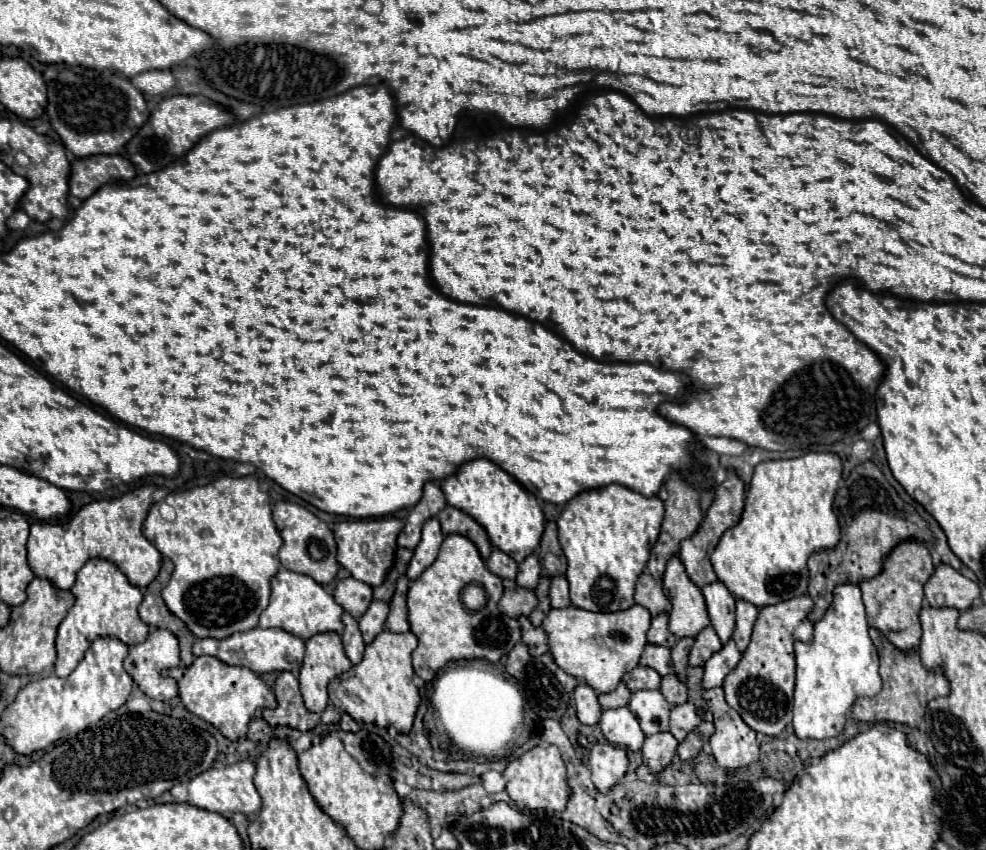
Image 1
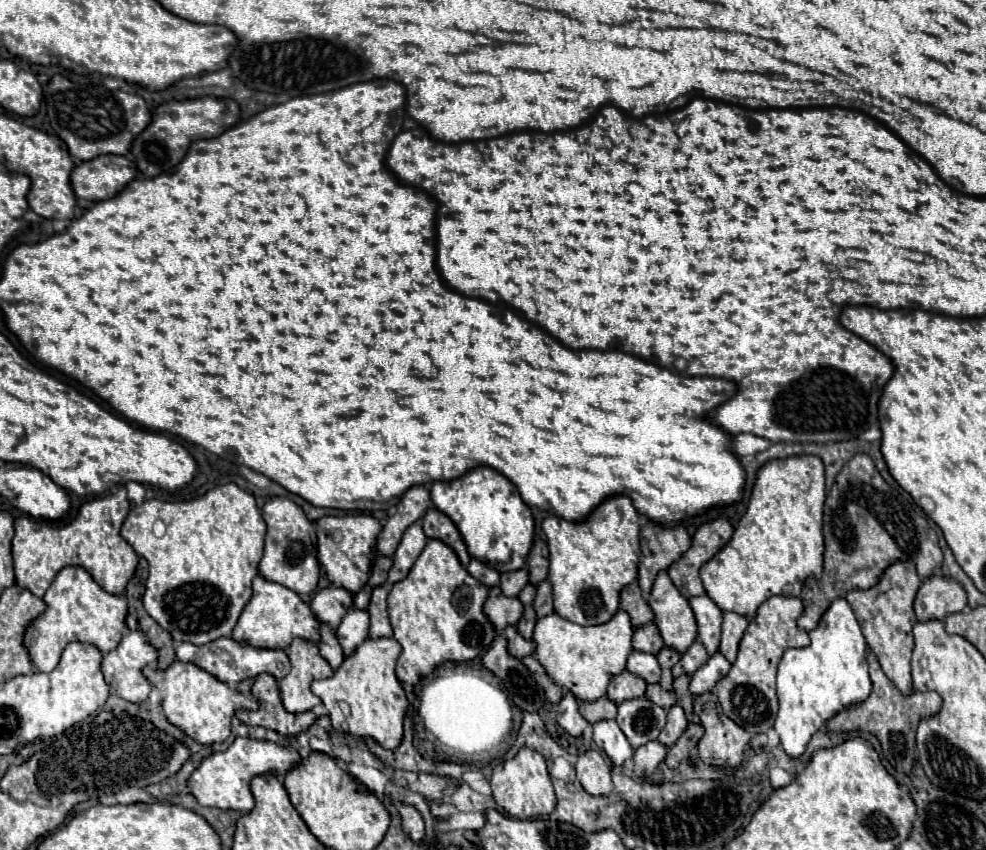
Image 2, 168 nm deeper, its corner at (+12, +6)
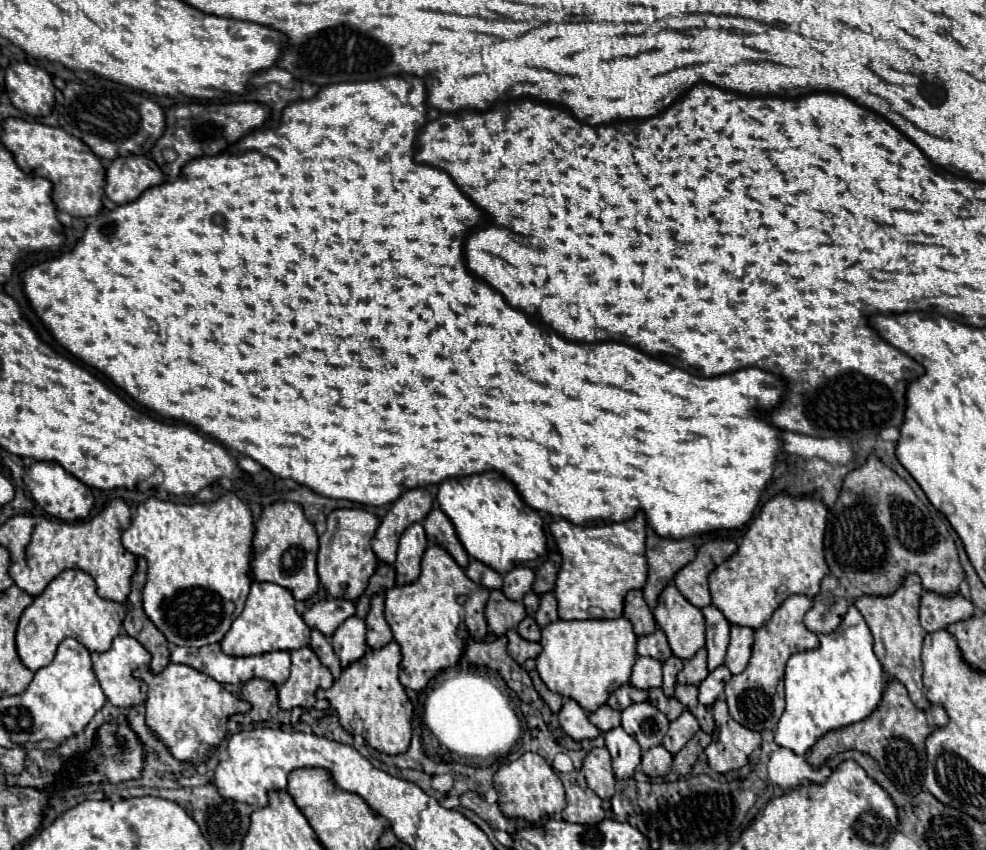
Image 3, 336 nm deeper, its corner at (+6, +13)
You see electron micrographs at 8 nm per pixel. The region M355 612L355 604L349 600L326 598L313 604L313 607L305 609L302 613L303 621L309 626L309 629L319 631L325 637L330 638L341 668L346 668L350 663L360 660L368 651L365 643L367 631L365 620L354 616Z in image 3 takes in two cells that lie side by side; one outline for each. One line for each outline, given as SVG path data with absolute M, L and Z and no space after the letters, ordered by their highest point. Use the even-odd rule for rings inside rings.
M326 598L313 604L313 607L305 609L302 617L309 629L331 638L337 627L354 616L355 612L355 604L349 600Z
M357 616L349 617L337 627L330 638L330 643L339 658L341 668L348 667L350 663L355 663L366 655L368 651L365 643L366 631L365 620Z

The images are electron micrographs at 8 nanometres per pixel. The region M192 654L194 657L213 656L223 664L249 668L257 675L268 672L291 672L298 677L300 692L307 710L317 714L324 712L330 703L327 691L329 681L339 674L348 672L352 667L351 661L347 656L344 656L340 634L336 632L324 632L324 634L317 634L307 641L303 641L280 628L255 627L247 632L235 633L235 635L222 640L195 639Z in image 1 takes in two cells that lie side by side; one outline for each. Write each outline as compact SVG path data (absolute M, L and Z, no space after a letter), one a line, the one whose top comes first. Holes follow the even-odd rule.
M255 627L247 632L235 633L235 635L222 640L195 639L192 654L194 657L213 656L223 664L249 668L251 672L255 672L257 675L267 674L268 672L291 672L298 677L303 657L305 657L305 641L280 628L263 629Z
M324 632L324 634L317 634L305 641L305 657L303 657L300 674L298 674L298 682L303 701L309 712L317 714L324 712L330 703L327 691L329 681L339 674L348 672L351 667L351 661L344 656L340 634Z

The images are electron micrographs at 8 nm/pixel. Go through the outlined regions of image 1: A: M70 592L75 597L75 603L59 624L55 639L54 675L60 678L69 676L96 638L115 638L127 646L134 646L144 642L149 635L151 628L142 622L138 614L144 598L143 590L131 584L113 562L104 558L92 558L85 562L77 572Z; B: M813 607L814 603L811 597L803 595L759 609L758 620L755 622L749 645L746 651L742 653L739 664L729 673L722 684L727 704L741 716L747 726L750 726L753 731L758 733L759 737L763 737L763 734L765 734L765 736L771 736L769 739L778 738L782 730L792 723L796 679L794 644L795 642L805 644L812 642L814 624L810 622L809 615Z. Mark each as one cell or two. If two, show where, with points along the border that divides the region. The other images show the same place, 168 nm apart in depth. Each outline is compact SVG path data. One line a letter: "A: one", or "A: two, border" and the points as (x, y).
A: one
B: one

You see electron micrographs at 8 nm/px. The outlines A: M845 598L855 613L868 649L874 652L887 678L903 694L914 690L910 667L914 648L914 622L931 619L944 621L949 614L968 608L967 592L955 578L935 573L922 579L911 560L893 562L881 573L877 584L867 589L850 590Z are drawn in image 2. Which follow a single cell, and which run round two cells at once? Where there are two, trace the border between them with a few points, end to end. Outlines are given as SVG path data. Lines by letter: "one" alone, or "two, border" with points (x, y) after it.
A: two, border (922, 579), (913, 601), (913, 611), (916, 620)

